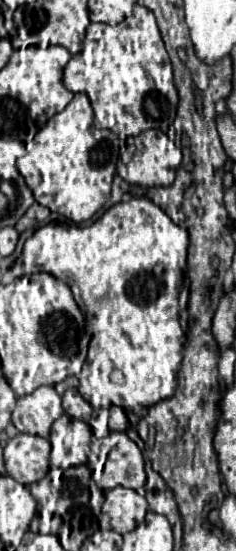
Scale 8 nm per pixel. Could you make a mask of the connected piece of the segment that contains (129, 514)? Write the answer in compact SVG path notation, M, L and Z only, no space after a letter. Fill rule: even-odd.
M115 487L111 491L105 491L102 511L109 513L111 527L123 535L135 529L135 525L143 523L143 517L147 513L147 501L133 489Z

